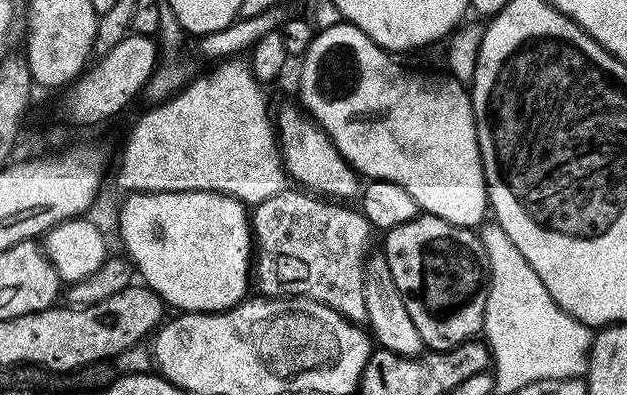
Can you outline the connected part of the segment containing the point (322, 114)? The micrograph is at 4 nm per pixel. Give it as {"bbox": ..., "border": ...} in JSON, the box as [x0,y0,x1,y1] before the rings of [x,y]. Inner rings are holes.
{"bbox":[298,20,488,227],"border":[[[338,20],[335,26],[330,26],[327,30],[319,29],[314,35],[304,61],[301,63],[301,66],[303,65],[302,79],[298,82],[298,90],[302,93],[301,109],[313,118],[314,123],[330,137],[332,144],[340,152],[340,156],[363,179],[400,184],[408,192],[408,196],[412,196],[412,200],[416,200],[419,211],[443,218],[455,227],[477,227],[487,217],[488,199],[486,196],[486,178],[482,175],[482,157],[478,151],[476,120],[474,119],[474,106],[470,102],[470,91],[459,79],[453,76],[441,78],[438,74],[417,74],[414,70],[405,70],[394,58],[397,57],[391,51],[382,49],[364,31],[361,31],[351,22]]]}

